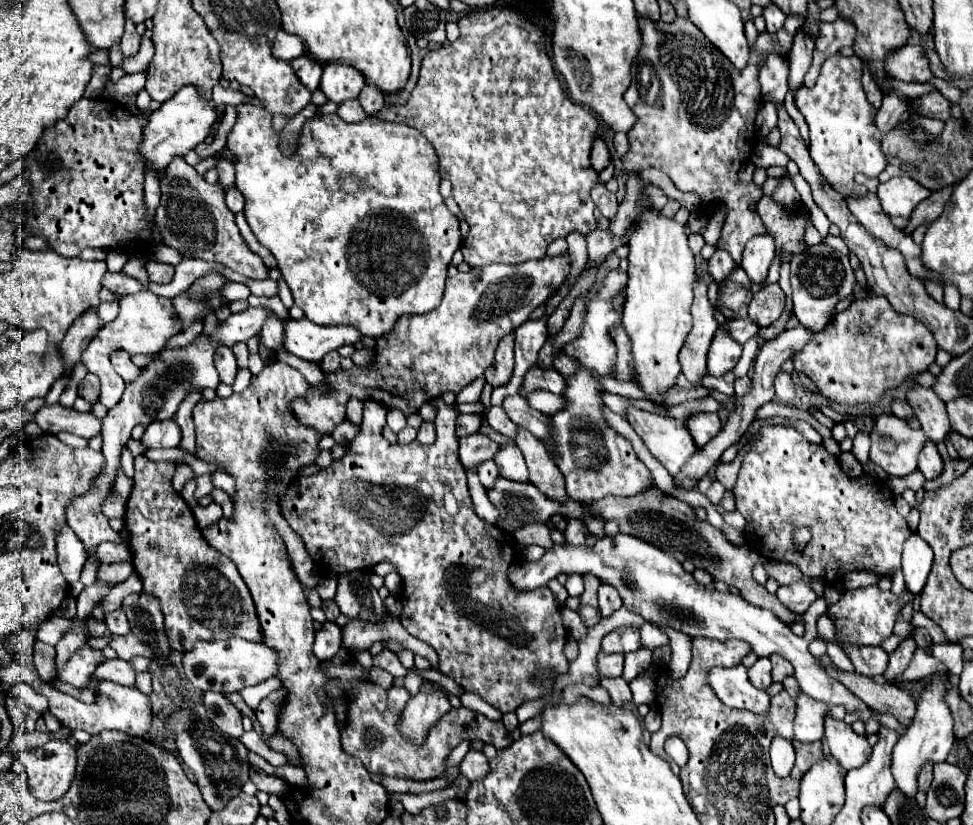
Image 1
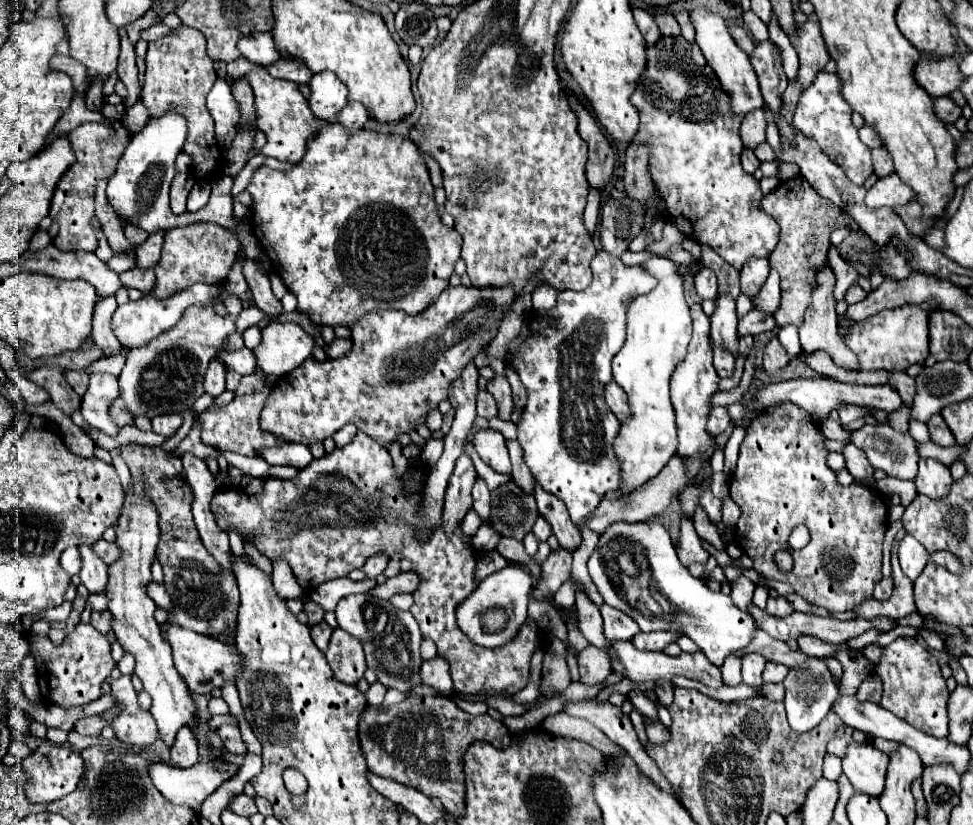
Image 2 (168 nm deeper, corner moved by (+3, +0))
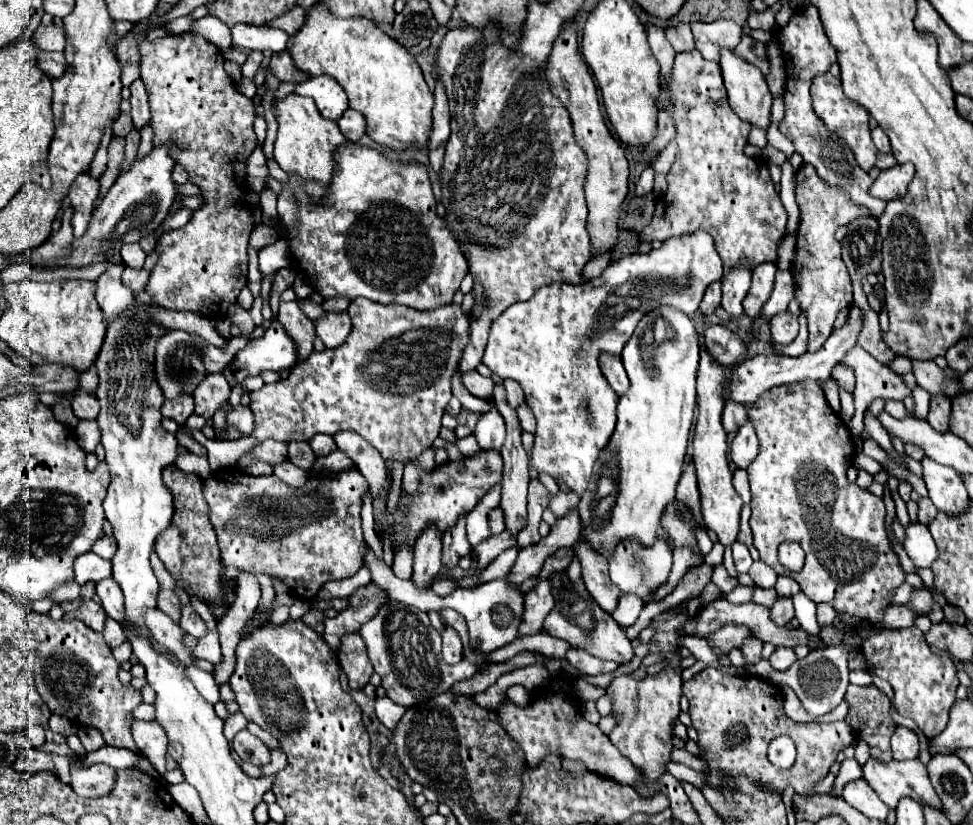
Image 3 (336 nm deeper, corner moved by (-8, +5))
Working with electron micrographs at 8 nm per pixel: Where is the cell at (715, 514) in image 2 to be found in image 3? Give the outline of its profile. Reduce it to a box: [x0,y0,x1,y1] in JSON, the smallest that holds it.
[693,350,741,546]

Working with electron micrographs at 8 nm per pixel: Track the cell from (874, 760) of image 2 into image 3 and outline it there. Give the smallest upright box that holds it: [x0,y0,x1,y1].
[861,756,941,808]

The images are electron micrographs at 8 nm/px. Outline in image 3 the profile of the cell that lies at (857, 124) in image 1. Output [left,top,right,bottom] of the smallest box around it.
[811,72,877,172]

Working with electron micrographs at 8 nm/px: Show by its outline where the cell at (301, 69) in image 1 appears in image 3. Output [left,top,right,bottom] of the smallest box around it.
[269,52,307,82]

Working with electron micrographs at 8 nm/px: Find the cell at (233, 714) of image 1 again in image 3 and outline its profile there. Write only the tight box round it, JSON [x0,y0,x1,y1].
[233,730,271,766]

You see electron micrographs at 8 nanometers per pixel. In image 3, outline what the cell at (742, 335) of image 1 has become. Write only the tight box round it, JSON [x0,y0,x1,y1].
[759,270,795,322]

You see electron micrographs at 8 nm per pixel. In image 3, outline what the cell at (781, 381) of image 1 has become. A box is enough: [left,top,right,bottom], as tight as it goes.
[771,312,799,346]

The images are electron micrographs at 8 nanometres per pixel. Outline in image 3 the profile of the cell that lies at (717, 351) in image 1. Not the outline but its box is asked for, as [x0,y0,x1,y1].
[721,266,751,320]

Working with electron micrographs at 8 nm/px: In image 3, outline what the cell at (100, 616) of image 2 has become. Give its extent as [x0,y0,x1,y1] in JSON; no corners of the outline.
[71,600,107,632]

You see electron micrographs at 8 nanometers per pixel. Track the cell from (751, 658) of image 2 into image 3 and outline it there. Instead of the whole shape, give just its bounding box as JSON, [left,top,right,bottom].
[743,638,763,664]

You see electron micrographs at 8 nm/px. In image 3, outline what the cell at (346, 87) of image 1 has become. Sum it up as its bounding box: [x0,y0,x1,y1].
[295,74,349,120]

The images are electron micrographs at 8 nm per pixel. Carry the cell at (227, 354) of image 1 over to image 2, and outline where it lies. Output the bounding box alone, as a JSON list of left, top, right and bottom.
[204,361,226,397]

